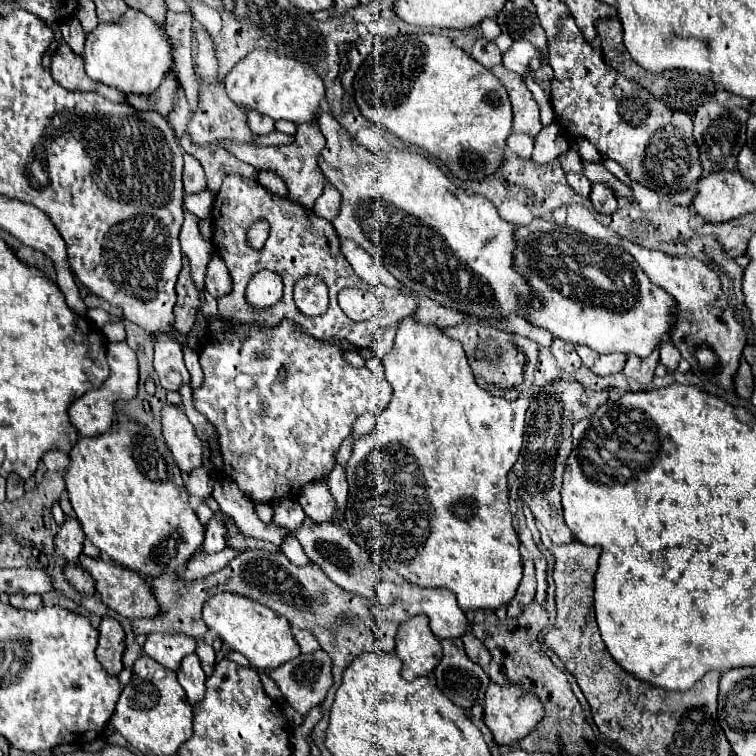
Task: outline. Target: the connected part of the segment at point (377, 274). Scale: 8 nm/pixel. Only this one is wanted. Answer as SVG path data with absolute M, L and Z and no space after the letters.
M340 238L340 250L346 256L346 260L352 264L354 272L368 284L384 282L384 285L400 289L401 284L392 274L388 272L384 264L378 262L378 258L371 257L364 248L360 248L356 242L350 238Z

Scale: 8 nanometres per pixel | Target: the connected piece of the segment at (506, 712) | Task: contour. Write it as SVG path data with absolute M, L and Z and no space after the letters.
M494 682L488 686L484 698L484 722L494 734L498 746L510 746L522 740L534 730L540 718L542 718L542 706L540 702L536 702L536 698L532 698L532 694L524 694L524 690L520 690L518 686L498 686Z

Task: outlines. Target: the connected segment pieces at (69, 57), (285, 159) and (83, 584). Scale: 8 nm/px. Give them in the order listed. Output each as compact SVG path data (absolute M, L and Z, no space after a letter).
M60 44L52 58L52 78L68 90L96 90L112 102L120 102L120 90L112 90L100 82L92 82L84 70L84 60L72 54L68 44Z
M308 122L308 124L298 126L296 140L292 144L288 144L288 146L264 146L264 148L258 148L258 146L252 146L252 144L234 144L234 142L222 142L220 146L230 150L238 160L252 164L258 170L276 172L284 180L284 184L288 188L288 196L294 202L300 202L302 206L312 208L314 200L324 190L324 174L322 174L322 170L318 166L318 158L320 158L320 152L324 150L324 144L326 144L326 140L318 132L316 122Z
M66 566L64 576L68 578L70 586L76 592L86 594L86 596L92 596L94 594L94 582L92 582L90 574L84 574L84 570L80 570L80 566Z

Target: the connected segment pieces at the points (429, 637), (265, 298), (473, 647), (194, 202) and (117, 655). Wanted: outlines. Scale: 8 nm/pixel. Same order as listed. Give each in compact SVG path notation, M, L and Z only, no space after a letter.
M424 614L400 624L396 634L396 656L402 660L404 680L432 674L436 662L442 658L442 650Z
M262 270L250 280L246 288L246 298L254 308L266 308L282 298L282 290L282 276L274 270Z
M464 634L462 642L464 642L464 650L466 650L468 658L470 658L472 662L476 662L476 664L480 664L480 666L486 668L488 662L492 660L488 648L486 648L478 638L474 638L474 634Z
M202 192L196 196L186 196L184 200L184 208L190 210L192 214L196 214L200 220L208 220L212 218L212 208L214 208L214 196L212 192Z
M102 618L98 632L100 632L100 638L98 638L98 648L96 648L96 658L110 676L116 676L122 670L124 630L118 620Z

